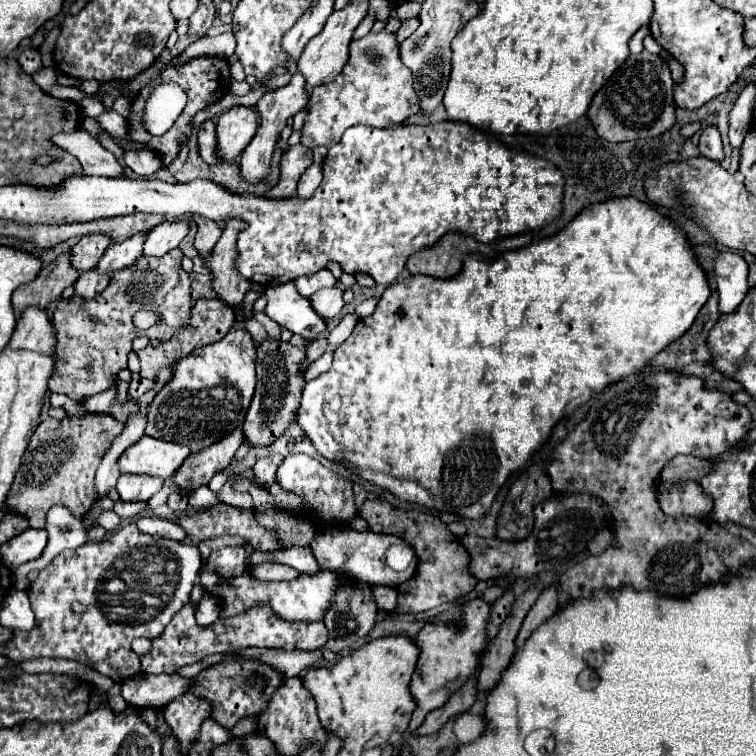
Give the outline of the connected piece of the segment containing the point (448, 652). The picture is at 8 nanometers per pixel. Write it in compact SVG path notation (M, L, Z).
M477 597L465 605L465 615L461 619L461 625L465 625L463 633L457 633L455 627L445 627L441 623L437 623L437 625L427 623L419 631L419 635L415 637L415 645L419 647L421 653L419 653L417 667L415 667L415 673L411 679L411 695L415 697L417 709L413 711L413 717L409 723L411 731L415 731L423 723L427 713L443 707L449 701L449 697L455 691L459 691L467 683L467 679L477 671L481 651L487 643L485 631L487 631L489 617L491 617L489 603L485 603L483 599Z

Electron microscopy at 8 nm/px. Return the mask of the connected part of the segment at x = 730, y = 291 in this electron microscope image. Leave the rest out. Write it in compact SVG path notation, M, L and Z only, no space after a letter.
M719 251L715 257L715 281L719 287L719 311L735 311L749 291L745 259L731 251Z

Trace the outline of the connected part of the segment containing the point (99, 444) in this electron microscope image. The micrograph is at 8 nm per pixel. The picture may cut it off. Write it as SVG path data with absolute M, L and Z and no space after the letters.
M97 413L79 417L53 419L47 417L33 433L21 467L7 497L7 507L31 519L33 529L45 529L45 515L53 505L65 505L75 517L83 519L93 505L95 471L111 447L113 439L123 431L117 421L105 421Z

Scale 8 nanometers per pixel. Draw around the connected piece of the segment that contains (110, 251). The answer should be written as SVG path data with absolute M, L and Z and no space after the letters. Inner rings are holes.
M141 233L141 235L135 235L133 239L127 239L125 243L109 245L97 265L97 273L113 277L115 273L131 267L141 257L143 241L145 241L145 235Z

